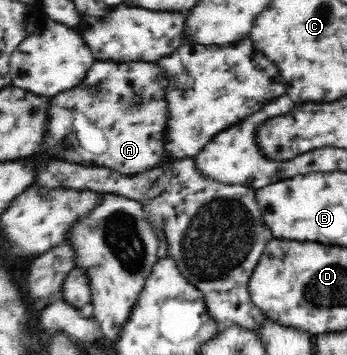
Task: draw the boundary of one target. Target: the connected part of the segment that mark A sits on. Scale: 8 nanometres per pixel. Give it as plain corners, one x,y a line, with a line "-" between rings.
96,60
87,71
85,78
74,87
59,93
52,97
50,119
48,119
48,129
43,139
43,148
46,148
54,159
64,160
65,162
104,166
122,175
136,175
140,172
148,171
156,167
169,163
171,159
170,152
167,150
168,143
168,119
171,117
170,108
168,108
167,88
171,85
171,78
168,71
160,66
158,62
145,62
144,60
125,61
118,60

